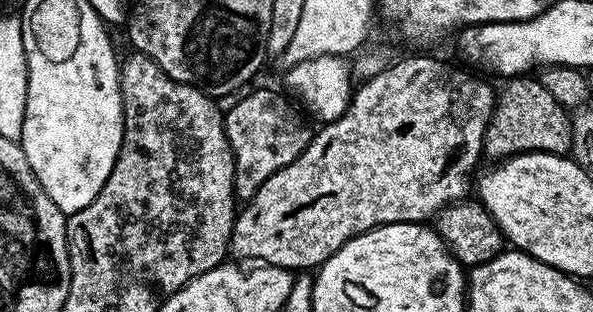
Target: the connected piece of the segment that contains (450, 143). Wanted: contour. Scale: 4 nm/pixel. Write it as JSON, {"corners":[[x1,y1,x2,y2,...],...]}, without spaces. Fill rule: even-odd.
{"corners":[[407,57,396,65,388,64,380,73,366,78,363,86,356,88,351,95,351,101,347,110,335,121,326,122,323,130,312,136,310,143,305,147,299,157,293,159,288,166,281,167,275,174,270,175,265,183,251,199,238,210,231,236,230,252,239,257,252,257,252,262,265,265,276,265,282,269,292,271,315,271,320,265,324,265,341,246,358,235,370,229,376,229,378,225,392,225,402,221,414,221,416,223,427,223,439,212,456,201,464,200,468,196,467,188,472,188,471,172,475,164,483,157,483,140,489,119,495,110,496,90,490,89,479,77,471,73,462,73,435,57]]}

